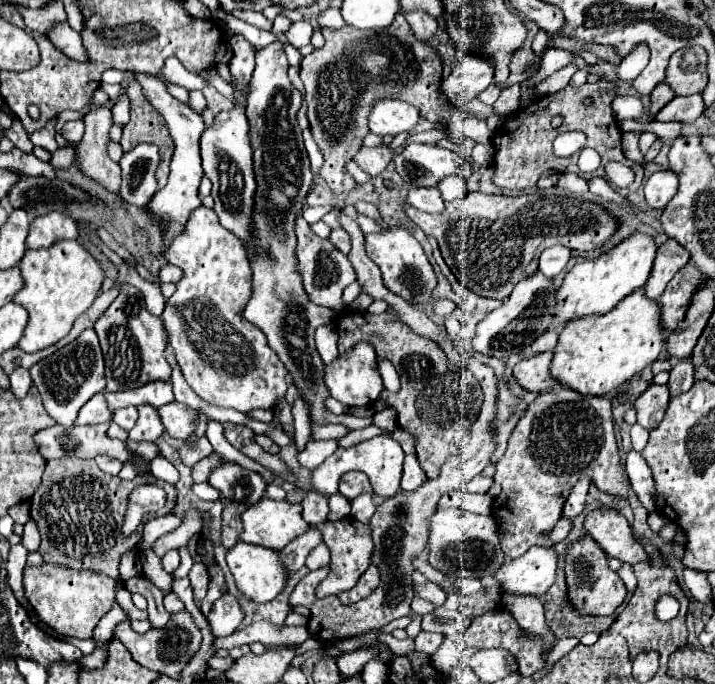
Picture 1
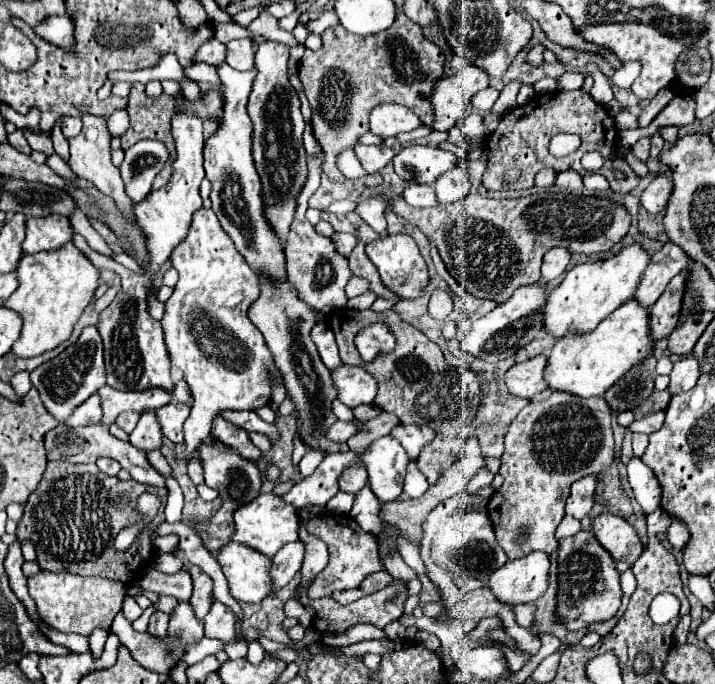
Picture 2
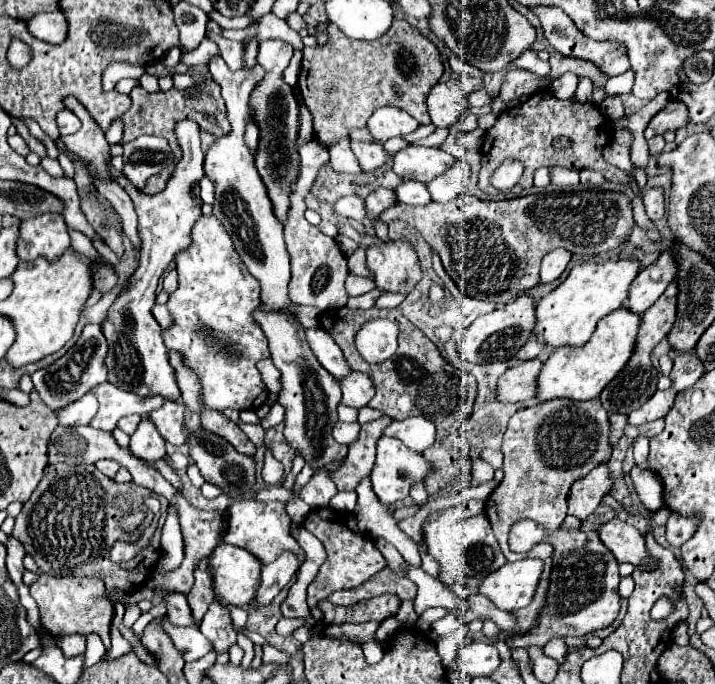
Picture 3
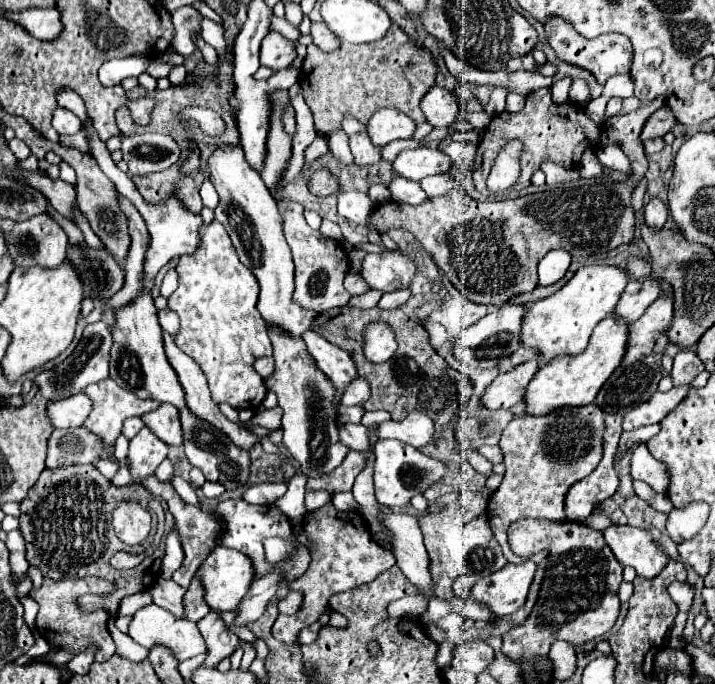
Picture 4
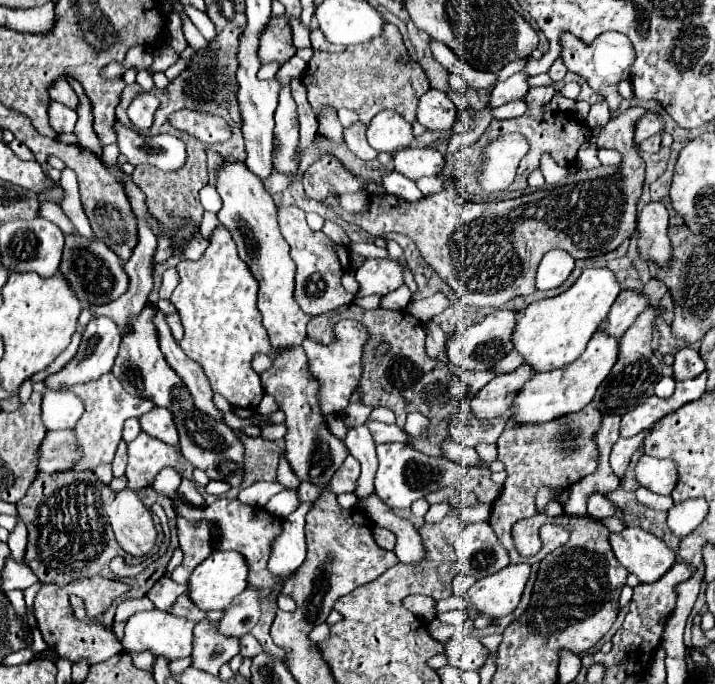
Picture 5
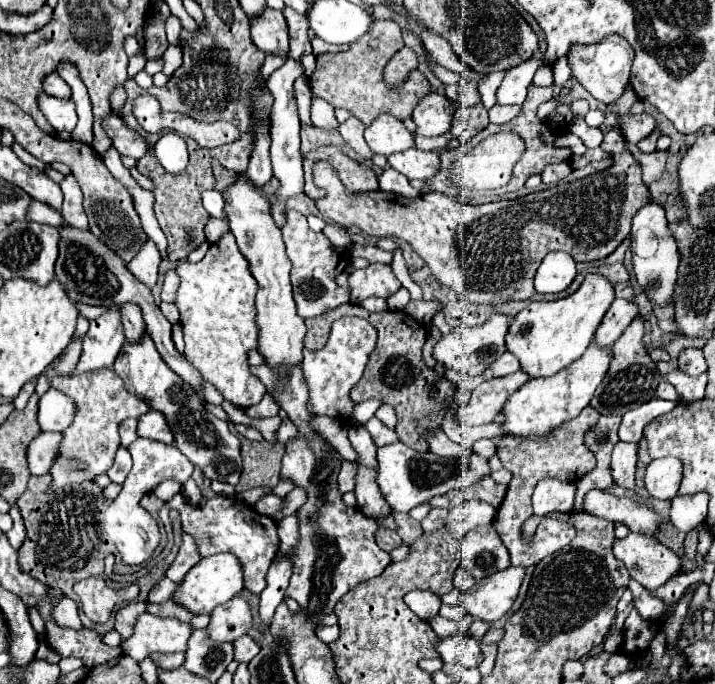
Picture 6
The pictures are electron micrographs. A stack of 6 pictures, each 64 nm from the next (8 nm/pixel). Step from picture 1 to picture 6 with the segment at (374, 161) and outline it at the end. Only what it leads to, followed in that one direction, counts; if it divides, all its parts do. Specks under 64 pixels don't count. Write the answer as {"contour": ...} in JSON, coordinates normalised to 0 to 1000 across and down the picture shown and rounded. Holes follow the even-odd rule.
{"contour":[[[490,173],[481,181],[476,181],[476,196],[484,205],[484,211],[503,228],[503,231],[520,231],[523,222],[515,216],[509,205],[509,181],[503,181],[501,173]]]}

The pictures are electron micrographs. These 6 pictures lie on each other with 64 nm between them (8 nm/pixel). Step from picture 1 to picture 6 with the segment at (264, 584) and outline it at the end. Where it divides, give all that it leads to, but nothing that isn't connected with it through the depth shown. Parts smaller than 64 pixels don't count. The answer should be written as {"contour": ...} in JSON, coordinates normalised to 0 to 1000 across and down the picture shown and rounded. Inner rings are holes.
{"contour":[[[299,810],[283,816],[257,845],[252,860],[246,863],[243,880],[263,889],[271,898],[288,898],[297,895],[302,886],[316,883],[322,874],[327,874],[341,860],[341,833],[336,819],[327,810]]]}

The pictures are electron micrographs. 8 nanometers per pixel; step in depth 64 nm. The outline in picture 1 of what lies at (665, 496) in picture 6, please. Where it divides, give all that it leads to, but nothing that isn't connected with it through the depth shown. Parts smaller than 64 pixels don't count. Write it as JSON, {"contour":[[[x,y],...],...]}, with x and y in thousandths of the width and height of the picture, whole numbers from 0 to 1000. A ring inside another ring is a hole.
{"contour":[[[887,620],[884,629],[881,629],[881,635],[884,635],[884,652],[887,652],[887,658],[895,661],[903,652],[903,646],[906,646],[906,629],[901,623],[895,623],[895,620]]]}

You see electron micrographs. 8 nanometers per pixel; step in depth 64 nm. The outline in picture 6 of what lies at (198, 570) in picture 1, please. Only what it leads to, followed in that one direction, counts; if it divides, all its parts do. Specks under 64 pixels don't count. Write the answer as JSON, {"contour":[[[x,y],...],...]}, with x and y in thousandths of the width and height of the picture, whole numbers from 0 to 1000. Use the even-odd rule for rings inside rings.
{"contour":[[[207,880],[206,893],[217,901],[238,901],[238,904],[255,904],[262,911],[271,904],[271,898],[266,892],[260,892],[257,886],[246,883],[246,880],[235,880],[235,883],[213,883]]]}

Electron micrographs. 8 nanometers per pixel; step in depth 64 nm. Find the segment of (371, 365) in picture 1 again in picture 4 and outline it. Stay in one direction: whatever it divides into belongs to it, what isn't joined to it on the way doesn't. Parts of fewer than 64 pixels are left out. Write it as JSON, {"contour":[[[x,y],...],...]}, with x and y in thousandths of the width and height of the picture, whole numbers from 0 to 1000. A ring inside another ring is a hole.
{"contour":[[[517,471],[509,482],[509,520],[517,529],[540,529],[551,515],[551,480],[540,471]],[[501,550],[498,556],[492,556],[478,576],[478,591],[481,594],[509,594],[509,588],[517,582],[517,561],[512,553]]]}

